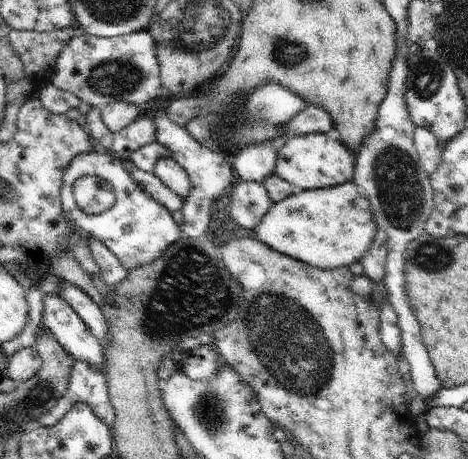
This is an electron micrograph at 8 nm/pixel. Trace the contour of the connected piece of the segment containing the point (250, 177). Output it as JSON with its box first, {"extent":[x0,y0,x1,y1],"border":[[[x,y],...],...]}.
{"extent":[233,141,277,183],"border":[[[270,141],[263,142],[261,145],[252,145],[242,149],[239,153],[234,154],[233,167],[238,180],[252,181],[263,183],[266,177],[275,174],[277,163],[277,150],[272,146]]]}

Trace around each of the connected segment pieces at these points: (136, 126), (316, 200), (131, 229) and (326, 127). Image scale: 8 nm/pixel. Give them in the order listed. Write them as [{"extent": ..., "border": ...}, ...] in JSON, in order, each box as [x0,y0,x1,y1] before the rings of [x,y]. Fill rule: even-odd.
[{"extent":[113,113,158,159],"border":[[[145,113],[126,129],[115,134],[113,152],[129,159],[136,150],[157,140],[158,126],[151,113]]]},{"extent":[253,180,378,269],"border":[[[352,180],[332,188],[301,190],[297,195],[285,198],[282,202],[274,204],[253,231],[257,241],[266,244],[279,254],[320,269],[336,269],[361,263],[362,258],[372,247],[378,229],[369,198],[363,194],[361,186]]]},{"extent":[61,151,182,271],"border":[[[105,151],[80,153],[70,161],[63,176],[61,203],[64,216],[70,224],[76,225],[87,236],[102,242],[128,271],[158,259],[170,244],[177,242],[182,236],[181,226],[172,219],[171,212],[138,188],[130,173],[122,166],[120,158]],[[83,176],[99,176],[114,185],[117,199],[111,209],[99,215],[87,215],[78,208],[73,188],[78,177]]]},{"extent":[285,105,334,136],"border":[[[308,105],[307,108],[301,114],[298,114],[290,123],[287,123],[285,133],[287,134],[287,136],[294,136],[294,134],[300,136],[300,135],[308,135],[311,133],[322,132],[324,134],[332,136],[332,134],[328,134],[330,130],[334,130],[334,124],[332,124],[332,118],[330,118],[330,114],[328,114],[328,112],[326,112],[326,110],[322,108],[322,106]]]}]

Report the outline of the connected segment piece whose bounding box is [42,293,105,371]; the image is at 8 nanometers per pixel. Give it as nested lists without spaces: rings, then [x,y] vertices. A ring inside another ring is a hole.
[[[46,293],[43,301],[42,326],[73,359],[92,364],[103,371],[104,346],[92,335],[88,326],[76,315],[70,304],[54,293]]]

